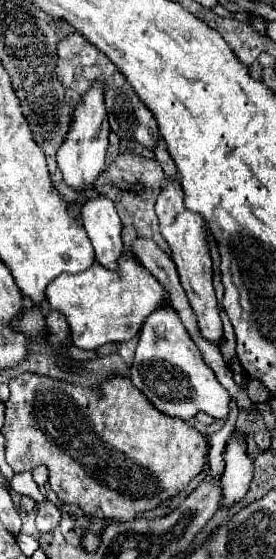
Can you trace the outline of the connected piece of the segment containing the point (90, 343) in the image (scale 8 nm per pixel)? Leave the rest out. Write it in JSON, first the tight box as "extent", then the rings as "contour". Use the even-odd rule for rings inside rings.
{"extent":[47,255,169,351],"contour":[[[129,255],[119,259],[119,273],[95,263],[91,269],[77,275],[63,273],[47,287],[47,305],[51,311],[65,315],[71,345],[87,351],[109,341],[127,341],[135,337],[145,317],[167,301],[169,295],[157,283],[157,279],[145,267],[139,267]]]}

